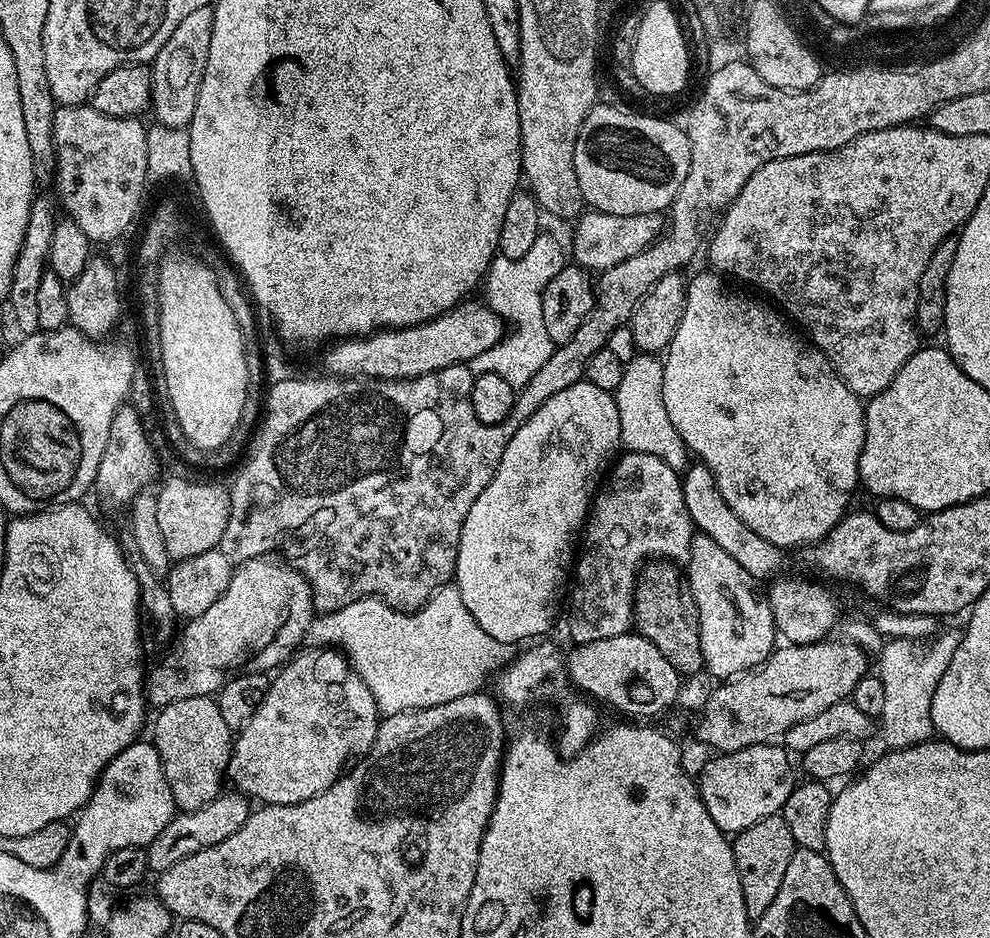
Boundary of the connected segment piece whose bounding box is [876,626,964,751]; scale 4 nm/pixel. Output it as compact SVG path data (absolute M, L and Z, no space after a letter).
M957 626L937 633L929 646L910 639L890 638L883 643L876 656L876 675L885 687L885 708L878 718L878 734L880 732L887 749L896 751L931 739L933 731L930 705L934 690L963 637L963 629Z

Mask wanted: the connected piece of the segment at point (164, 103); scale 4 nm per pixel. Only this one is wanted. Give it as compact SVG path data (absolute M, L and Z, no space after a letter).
M199 7L178 24L176 30L162 49L151 61L152 74L152 114L157 123L168 128L187 127L197 106L198 90L206 72L207 59L210 56L210 39L213 34L213 7Z

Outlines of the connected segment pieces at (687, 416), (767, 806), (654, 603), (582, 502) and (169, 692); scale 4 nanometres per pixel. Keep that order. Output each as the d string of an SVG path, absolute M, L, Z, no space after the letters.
M707 271L700 272L693 280L687 281L682 322L662 356L662 402L666 402L666 414L670 414L670 422L674 422L674 430L678 430L689 453L698 458L699 463L708 467L710 474L714 474L716 488L722 494L722 498L726 498L726 506L730 506L730 510L734 510L734 514L738 514L738 518L742 518L742 522L750 526L750 530L754 530L758 538L766 538L766 542L785 550L800 548L803 544L811 546L828 536L830 530L834 530L836 523L846 514L852 491L860 484L865 405L861 397L855 396L850 386L846 386L844 379L833 372L832 363L825 358L824 353L802 338L801 333L775 307L767 308L748 296L727 292L724 289L725 277L715 271Z
M776 742L751 744L737 752L722 752L713 755L713 760L704 764L704 769L698 775L700 797L717 826L725 834L735 834L754 826L754 822L762 822L762 818L777 815L783 809L786 798L790 798L794 787L792 780L792 760L787 748Z
M659 558L653 559L641 567L636 578L636 589L632 592L632 619L635 631L646 637L650 642L654 642L654 646L658 646L658 650L662 650L662 658L666 658L666 662L670 662L670 666L674 666L674 670L679 672L681 677L688 678L695 672L703 673L705 671L704 655L702 654L699 624L692 618L684 620L686 592L682 587L681 569L679 572L676 568L679 567L675 563Z
M581 382L574 386L566 386L566 390L558 390L558 394L554 394L554 398L546 398L546 402L542 402L542 406L532 408L530 414L532 417L525 424L521 423L516 429L514 438L510 438L510 442L502 454L502 462L498 462L498 470L494 474L494 478L490 478L490 486L486 486L486 490L482 490L482 494L478 494L478 502L474 502L474 506L470 506L470 514L466 514L466 522L462 526L462 534L460 535L454 577L456 589L462 594L462 602L466 602L466 610L470 610L470 614L474 614L474 622L478 622L478 626L482 626L482 630L486 630L486 634L490 634L490 638L513 646L519 645L519 640L529 639L528 641L531 641L533 638L543 637L540 636L543 632L551 630L552 623L556 620L556 599L560 596L560 587L563 586L564 579L566 579L566 584L570 576L570 569L574 564L571 536L575 532L577 535L583 529L588 519L588 509L592 507L592 497L596 495L602 477L609 471L610 465L613 463L612 451L621 447L616 397L606 390L598 390L598 386L593 384Z
M280 558L272 559L245 560L233 571L230 586L226 586L222 598L218 598L210 610L198 614L198 618L183 625L184 633L182 628L179 633L180 649L176 656L166 657L164 664L147 673L146 700L151 707L153 704L153 709L165 708L170 706L170 702L178 702L182 698L215 697L222 685L237 674L267 673L268 668L279 669L305 643L308 628L314 619L312 587L308 585L306 577L291 564Z

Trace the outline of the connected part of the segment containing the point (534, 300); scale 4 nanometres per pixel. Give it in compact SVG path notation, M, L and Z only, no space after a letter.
M537 241L530 246L529 253L524 254L520 259L506 259L499 255L492 261L482 282L485 304L517 331L524 332L524 328L532 328L532 332L546 330L542 317L542 294L549 285L550 279L558 274L560 261L557 252L544 243Z

